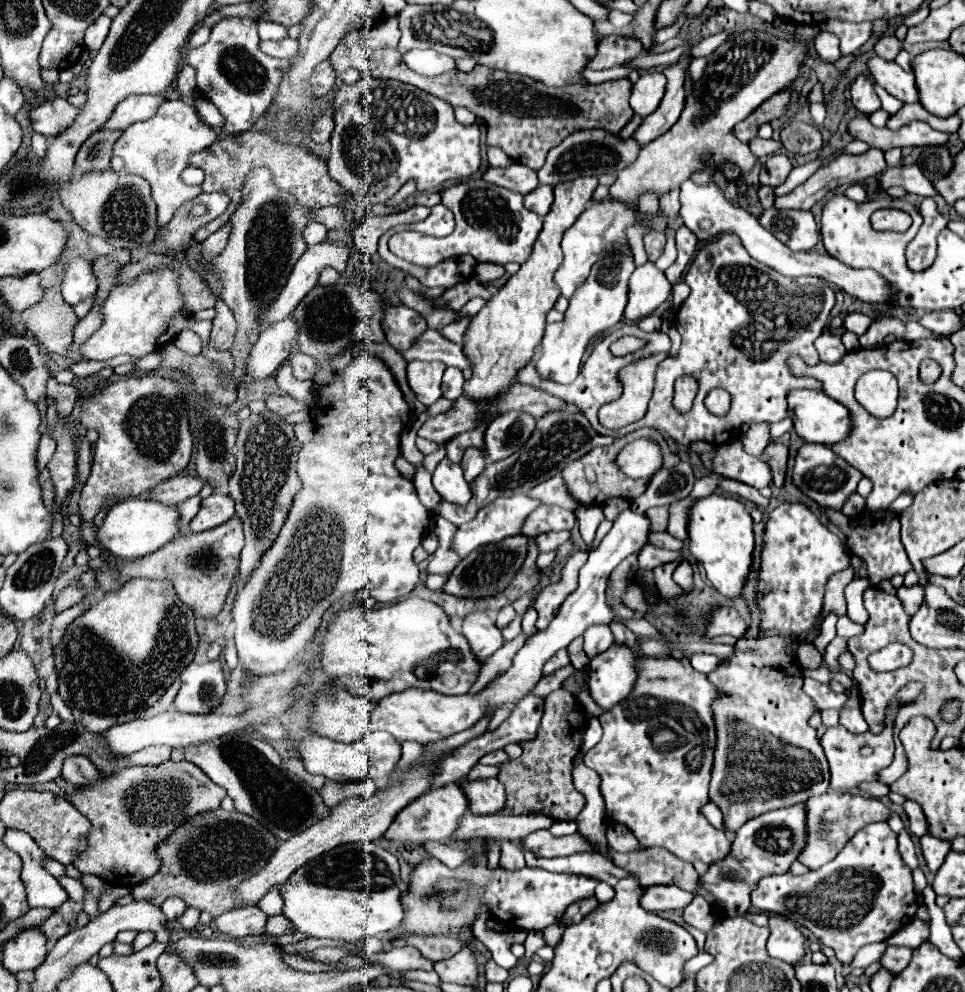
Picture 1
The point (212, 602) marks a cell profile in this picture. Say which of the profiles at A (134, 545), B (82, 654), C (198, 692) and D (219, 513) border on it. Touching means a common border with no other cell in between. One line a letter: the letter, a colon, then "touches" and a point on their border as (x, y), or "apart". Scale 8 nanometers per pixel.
A: touches (152, 552)
B: touches (172, 587)
C: apart
D: touches (213, 527)

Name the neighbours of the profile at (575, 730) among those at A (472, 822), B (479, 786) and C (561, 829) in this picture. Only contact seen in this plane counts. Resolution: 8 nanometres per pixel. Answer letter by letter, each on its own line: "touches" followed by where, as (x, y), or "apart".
A: touches (533, 811)
B: touches (505, 792)
C: touches (566, 820)

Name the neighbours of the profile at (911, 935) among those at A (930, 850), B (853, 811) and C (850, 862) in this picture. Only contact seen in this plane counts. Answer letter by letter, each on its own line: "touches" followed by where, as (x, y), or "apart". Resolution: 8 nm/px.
A: apart
B: apart
C: touches (899, 930)

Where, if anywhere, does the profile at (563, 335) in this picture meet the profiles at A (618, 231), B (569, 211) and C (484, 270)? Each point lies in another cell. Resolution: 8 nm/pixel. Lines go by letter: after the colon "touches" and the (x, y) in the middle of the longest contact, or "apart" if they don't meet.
A: touches (594, 263)
B: touches (540, 342)
C: apart

